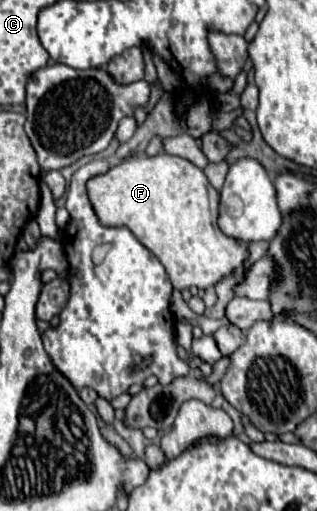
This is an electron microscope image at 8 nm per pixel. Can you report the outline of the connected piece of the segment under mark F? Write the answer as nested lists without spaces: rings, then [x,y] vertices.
[[[156,155],[156,157],[128,157],[120,161],[116,167],[112,167],[106,175],[94,177],[88,183],[88,195],[94,205],[94,211],[102,225],[106,227],[128,227],[134,237],[152,251],[158,261],[166,267],[166,273],[170,277],[170,283],[174,289],[184,291],[190,287],[208,289],[220,283],[226,275],[232,273],[232,269],[240,267],[248,259],[248,245],[228,237],[218,227],[218,205],[220,205],[220,193],[210,185],[208,177],[202,169],[192,165],[190,161],[176,157],[176,155]]]

